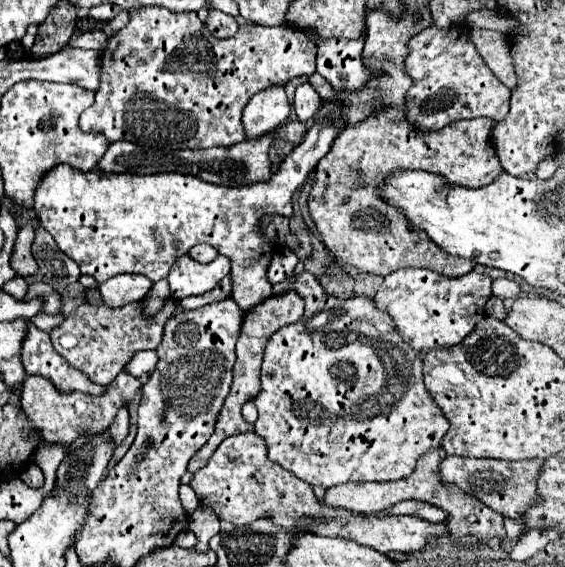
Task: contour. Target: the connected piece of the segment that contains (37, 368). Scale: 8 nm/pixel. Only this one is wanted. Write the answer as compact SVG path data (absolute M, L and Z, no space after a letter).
M27 321L27 333L21 343L21 363L27 375L41 375L49 379L61 393L85 393L99 397L105 393L103 385L93 383L83 371L71 367L51 345L49 333L37 329Z

